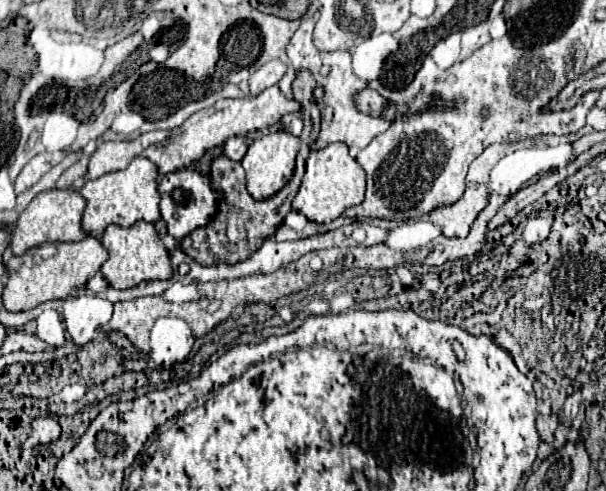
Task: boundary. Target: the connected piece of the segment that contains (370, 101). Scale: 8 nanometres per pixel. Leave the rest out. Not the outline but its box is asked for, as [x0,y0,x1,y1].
[354,88,394,118]

